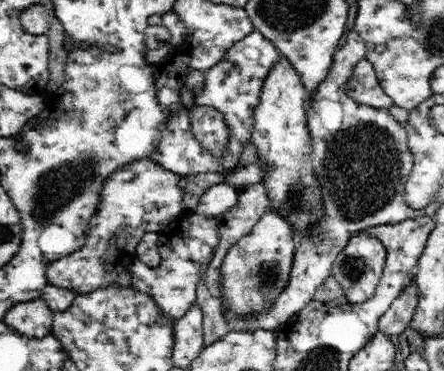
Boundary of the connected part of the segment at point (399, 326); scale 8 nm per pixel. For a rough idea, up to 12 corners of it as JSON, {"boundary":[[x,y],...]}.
{"boundary":[[415,278],[382,315],[378,331],[399,336],[417,306]]}

